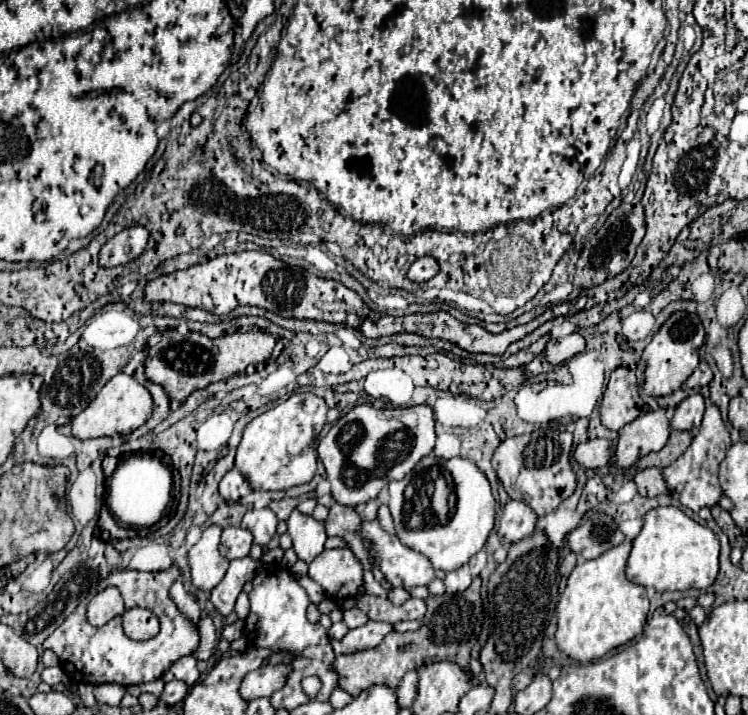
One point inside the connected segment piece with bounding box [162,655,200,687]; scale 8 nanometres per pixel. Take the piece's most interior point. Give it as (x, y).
(185, 670)

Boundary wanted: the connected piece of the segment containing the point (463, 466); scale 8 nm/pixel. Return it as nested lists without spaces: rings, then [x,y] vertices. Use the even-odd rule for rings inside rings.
[[[428,455],[404,479],[392,481],[388,489],[390,489],[388,507],[394,517],[396,535],[406,547],[426,555],[430,563],[434,565],[434,569],[454,571],[462,567],[464,563],[468,563],[470,557],[474,557],[484,547],[490,531],[494,529],[496,501],[492,497],[490,481],[486,473],[474,461],[470,463],[470,459],[464,459],[464,457],[438,459],[434,455]],[[430,465],[442,465],[444,469],[448,469],[456,485],[456,513],[448,515],[446,519],[440,519],[436,511],[432,509],[434,487],[424,483],[426,479],[424,473],[430,469]]]

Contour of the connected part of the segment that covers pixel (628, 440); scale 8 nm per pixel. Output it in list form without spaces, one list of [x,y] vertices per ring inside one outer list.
[[[666,409],[648,411],[644,415],[640,415],[638,419],[634,419],[632,423],[628,423],[626,427],[622,427],[620,441],[616,447],[616,463],[620,467],[630,467],[640,457],[644,457],[652,451],[660,451],[668,443],[668,437],[670,437],[670,419],[666,417]]]

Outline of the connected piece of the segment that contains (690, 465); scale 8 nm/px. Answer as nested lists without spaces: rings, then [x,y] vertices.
[[[708,403],[700,431],[692,439],[692,445],[674,463],[670,463],[670,467],[664,469],[664,481],[666,481],[670,497],[678,499],[684,507],[692,509],[694,513],[698,513],[702,507],[714,507],[722,495],[722,489],[718,483],[718,465],[724,459],[730,445],[732,445],[730,433],[726,425],[722,423],[720,409],[714,403]]]

